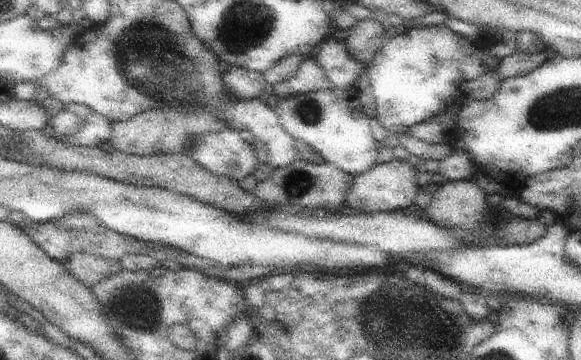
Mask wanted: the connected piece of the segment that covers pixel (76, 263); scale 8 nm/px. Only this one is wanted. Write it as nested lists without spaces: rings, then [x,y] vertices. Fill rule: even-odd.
[[[84,252],[72,254],[64,267],[89,288],[117,271],[123,270],[120,260]]]

